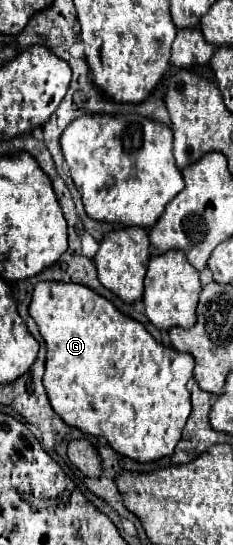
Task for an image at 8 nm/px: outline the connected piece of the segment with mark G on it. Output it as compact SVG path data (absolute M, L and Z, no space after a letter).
M56 281L38 283L28 313L36 321L48 351L44 373L46 395L52 409L66 425L78 427L94 437L104 437L116 453L140 463L150 463L174 453L182 427L190 415L190 393L186 383L192 377L194 359L188 353L160 345L142 323L122 315L110 301L82 285Z

